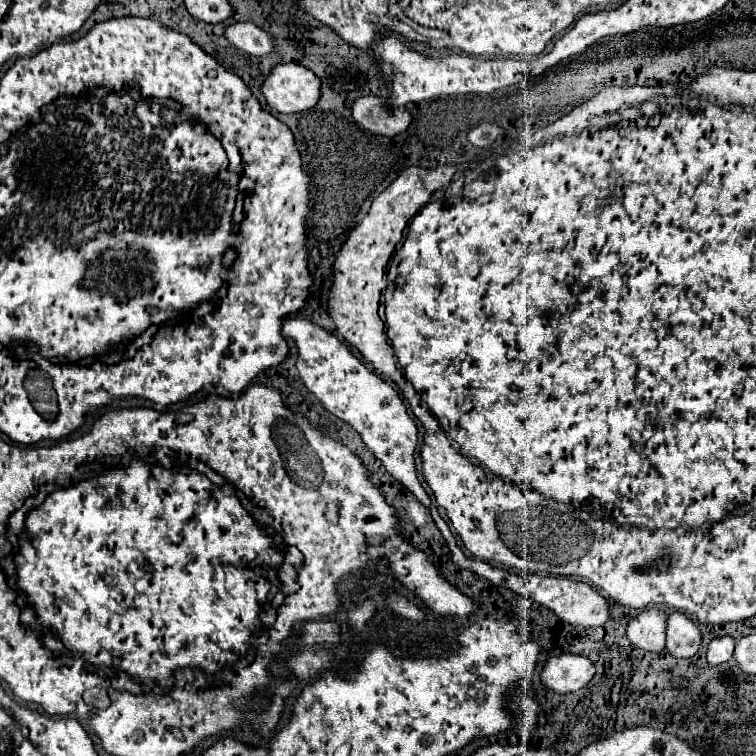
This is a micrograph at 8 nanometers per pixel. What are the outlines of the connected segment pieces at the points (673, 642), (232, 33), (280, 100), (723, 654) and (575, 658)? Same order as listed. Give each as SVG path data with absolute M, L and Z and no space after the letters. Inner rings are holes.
M672 613L668 617L666 635L666 649L674 657L694 657L702 645L700 629L684 613Z
M242 21L232 23L226 29L226 39L254 57L264 57L274 53L274 37L254 23L242 23Z
M286 63L272 69L262 85L262 93L278 113L302 113L316 107L320 79L298 63Z
M728 635L712 639L708 645L708 653L706 653L708 663L710 665L722 665L722 663L730 661L734 655L734 647L736 647L736 641Z
M564 653L550 657L542 671L542 683L554 693L572 693L590 683L596 669L590 659L582 655Z

